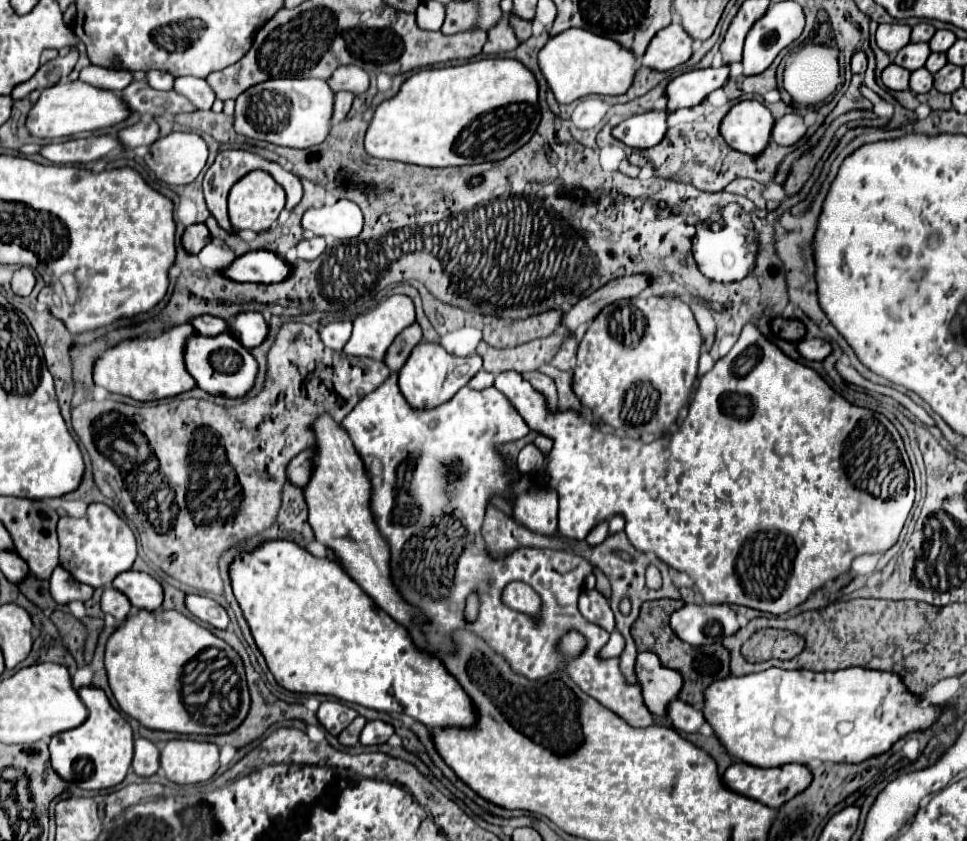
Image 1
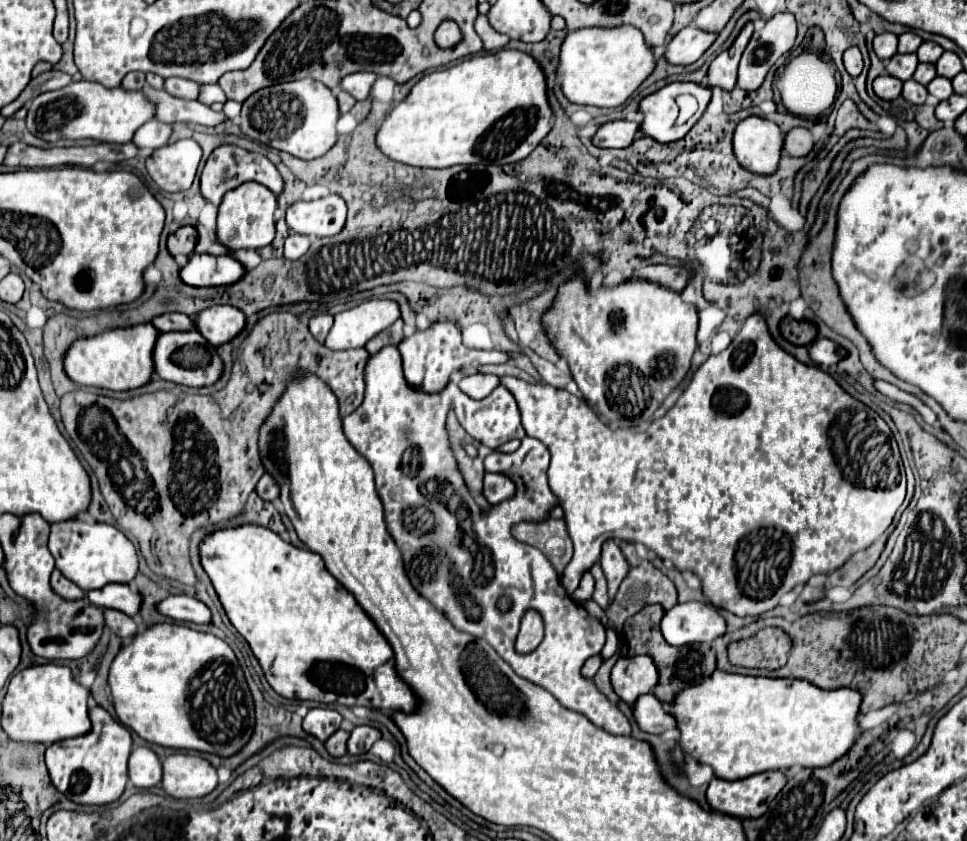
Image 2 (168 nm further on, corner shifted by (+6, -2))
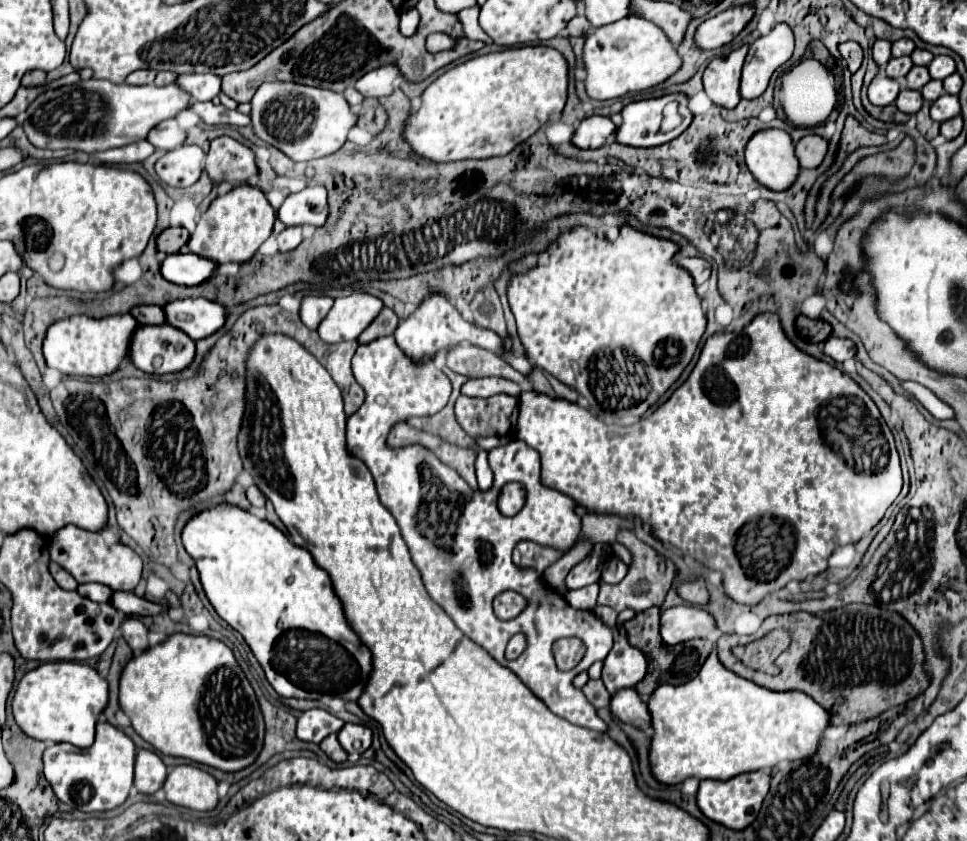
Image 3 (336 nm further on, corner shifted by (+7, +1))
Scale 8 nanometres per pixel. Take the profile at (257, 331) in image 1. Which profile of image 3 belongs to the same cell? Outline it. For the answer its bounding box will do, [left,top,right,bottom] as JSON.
[165,298,225,340]

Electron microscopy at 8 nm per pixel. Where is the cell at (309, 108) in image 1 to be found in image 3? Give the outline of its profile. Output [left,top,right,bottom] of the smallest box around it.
[251,82,357,162]

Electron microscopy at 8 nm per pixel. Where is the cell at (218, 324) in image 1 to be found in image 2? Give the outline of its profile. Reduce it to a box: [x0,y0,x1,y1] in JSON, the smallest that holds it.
[152,313,194,333]

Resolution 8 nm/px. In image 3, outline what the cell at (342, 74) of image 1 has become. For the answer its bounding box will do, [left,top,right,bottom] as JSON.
[355,66,399,98]

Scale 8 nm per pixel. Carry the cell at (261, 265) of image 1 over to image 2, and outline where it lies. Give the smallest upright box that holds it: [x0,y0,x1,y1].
[180,253,244,287]

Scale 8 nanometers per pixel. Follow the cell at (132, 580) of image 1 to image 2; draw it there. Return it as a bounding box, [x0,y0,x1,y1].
[86,583,142,617]

